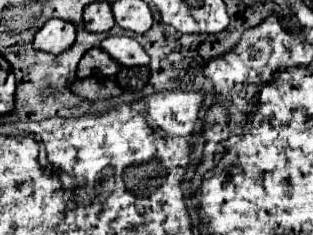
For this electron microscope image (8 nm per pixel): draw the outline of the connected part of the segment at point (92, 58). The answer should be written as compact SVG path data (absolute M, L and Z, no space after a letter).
M91 48L79 62L77 76L79 78L89 78L89 76L111 76L119 70L121 66L105 54L101 48Z

